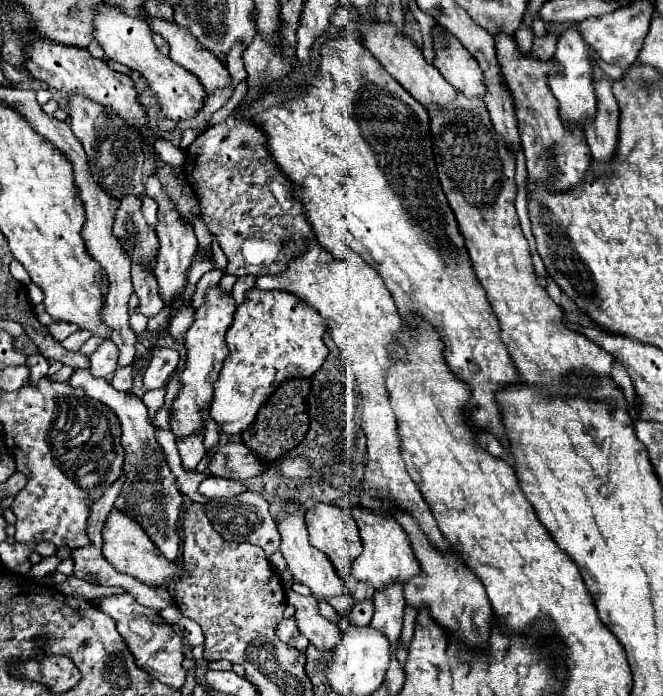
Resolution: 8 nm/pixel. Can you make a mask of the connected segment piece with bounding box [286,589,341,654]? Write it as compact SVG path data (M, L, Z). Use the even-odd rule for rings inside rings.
M292 589L286 590L286 599L288 604L297 608L295 622L299 626L299 632L319 652L323 652L323 654L331 652L341 640L341 630L337 626L337 620L339 620L337 610L331 604L327 604L325 600L321 600L319 608L317 608L317 598L315 596L311 596L311 594L302 596Z

